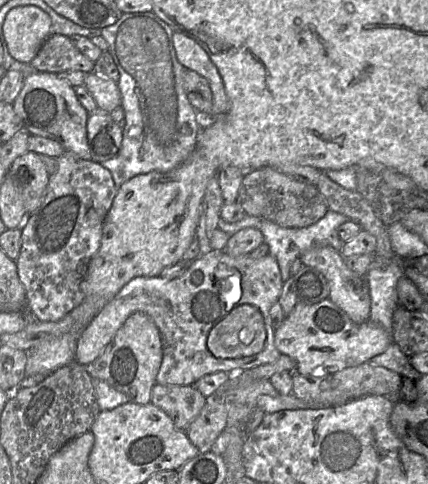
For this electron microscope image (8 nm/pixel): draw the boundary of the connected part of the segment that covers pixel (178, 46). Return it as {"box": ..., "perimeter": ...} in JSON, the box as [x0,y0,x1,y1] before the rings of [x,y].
{"box":[172,32,229,114],"perimeter":[[[174,32],[172,40],[178,61],[208,81],[213,95],[213,114],[225,114],[229,109],[229,99],[221,76],[207,52],[195,40],[182,33]]]}

